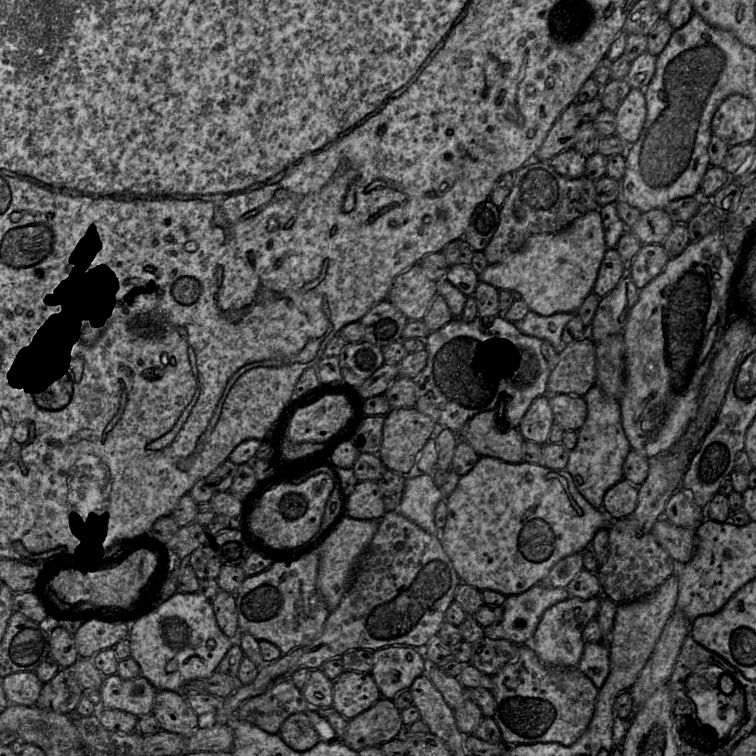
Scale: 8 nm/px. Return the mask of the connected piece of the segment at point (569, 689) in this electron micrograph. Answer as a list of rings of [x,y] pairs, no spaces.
[[[531,644],[519,645],[516,655],[492,677],[491,693],[496,701],[493,716],[502,741],[508,746],[521,744],[555,742],[572,745],[587,729],[594,710],[599,690],[578,667],[556,666],[543,663]]]

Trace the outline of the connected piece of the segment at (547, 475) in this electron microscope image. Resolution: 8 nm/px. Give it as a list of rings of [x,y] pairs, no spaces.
[[[480,456],[476,465],[465,475],[460,476],[456,488],[445,498],[447,517],[440,531],[440,541],[443,549],[452,561],[460,581],[482,590],[493,590],[505,596],[517,595],[539,584],[551,568],[561,559],[574,554],[583,553],[589,548],[595,533],[602,528],[608,528],[612,521],[602,508],[593,507],[577,490],[573,478],[566,469],[550,469],[543,465],[528,462],[509,463],[490,456]]]

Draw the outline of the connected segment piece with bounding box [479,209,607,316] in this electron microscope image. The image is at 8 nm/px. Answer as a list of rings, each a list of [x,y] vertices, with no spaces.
[[[592,210],[558,233],[531,236],[519,251],[504,261],[488,264],[479,279],[499,290],[518,292],[529,310],[539,315],[576,314],[585,298],[593,293],[606,250],[600,211]]]

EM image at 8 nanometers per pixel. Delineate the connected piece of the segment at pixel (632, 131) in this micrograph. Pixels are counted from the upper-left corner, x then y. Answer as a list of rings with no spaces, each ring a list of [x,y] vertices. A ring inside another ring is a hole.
[[[631,89],[615,111],[616,133],[627,146],[639,138],[646,120],[646,100],[644,90]]]

